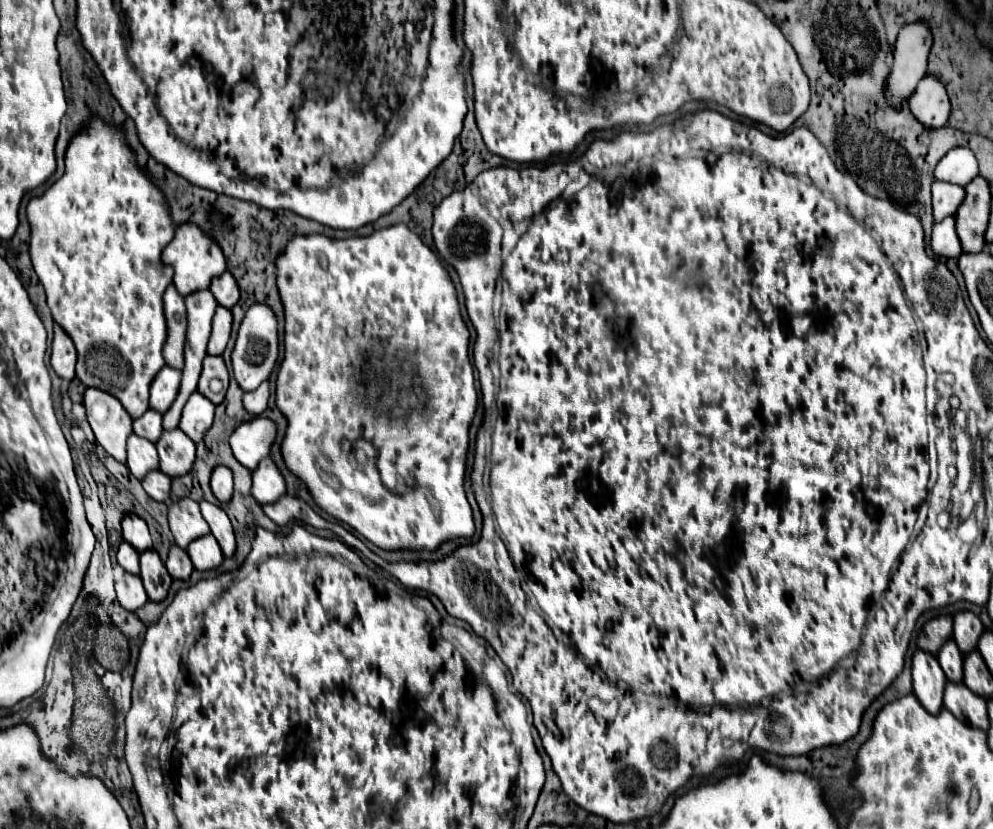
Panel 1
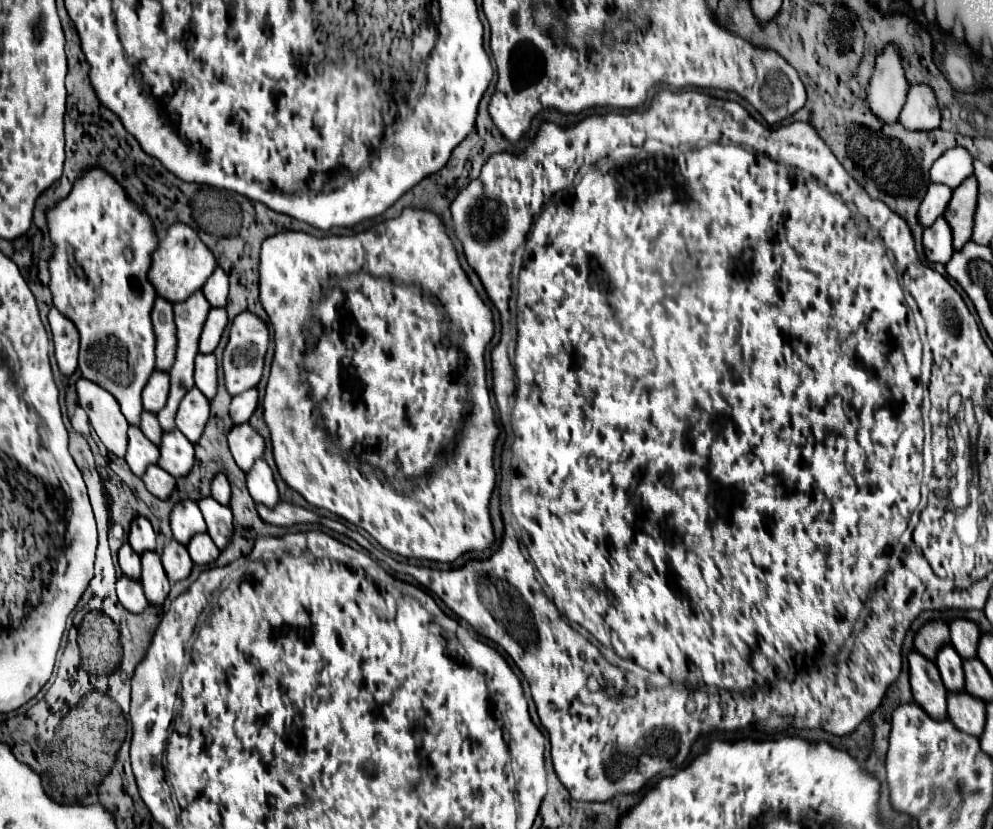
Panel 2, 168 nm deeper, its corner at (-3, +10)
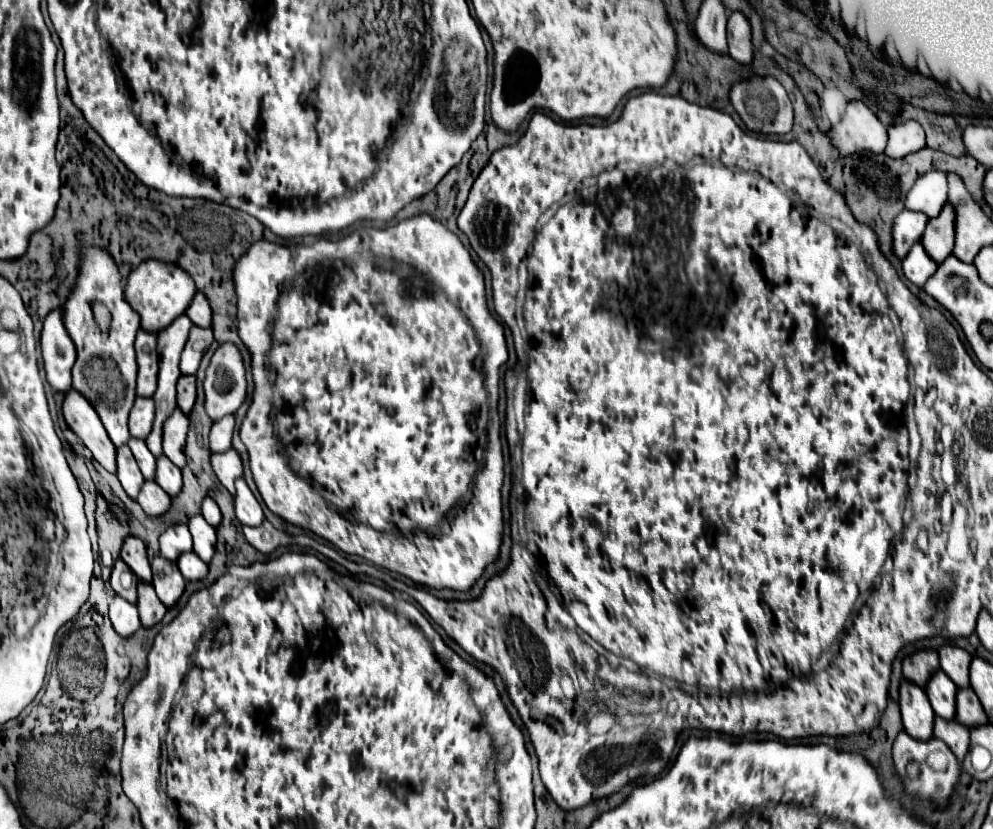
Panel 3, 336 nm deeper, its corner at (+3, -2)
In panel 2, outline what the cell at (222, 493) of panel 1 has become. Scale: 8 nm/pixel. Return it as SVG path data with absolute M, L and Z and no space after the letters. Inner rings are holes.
M218 473L214 477L214 481L212 481L212 497L218 499L218 503L228 505L228 501L230 501L230 483L228 483L226 475Z

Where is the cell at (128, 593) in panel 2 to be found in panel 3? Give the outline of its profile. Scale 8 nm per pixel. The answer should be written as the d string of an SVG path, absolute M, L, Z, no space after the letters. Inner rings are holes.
M114 597L110 605L110 621L120 637L130 637L140 629L140 617L134 603L128 603L122 597Z

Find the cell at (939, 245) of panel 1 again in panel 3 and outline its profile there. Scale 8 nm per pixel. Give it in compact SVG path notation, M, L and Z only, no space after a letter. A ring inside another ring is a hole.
M916 243L902 261L902 271L906 279L918 287L922 287L936 269L938 269L938 263L924 251L922 243Z

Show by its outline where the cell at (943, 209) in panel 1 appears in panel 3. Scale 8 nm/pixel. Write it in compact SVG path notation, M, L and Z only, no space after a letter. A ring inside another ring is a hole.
M902 211L896 217L896 227L892 227L892 237L894 237L894 253L900 259L904 259L910 247L916 241L920 241L928 221L930 217L920 211Z

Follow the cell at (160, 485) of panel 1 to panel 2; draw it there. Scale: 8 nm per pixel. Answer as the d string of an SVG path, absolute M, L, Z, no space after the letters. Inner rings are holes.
M150 465L146 469L142 481L144 481L146 489L152 495L156 495L158 499L168 499L170 493L174 491L174 487L176 487L176 479L170 473L166 473L162 467L158 467L158 465Z

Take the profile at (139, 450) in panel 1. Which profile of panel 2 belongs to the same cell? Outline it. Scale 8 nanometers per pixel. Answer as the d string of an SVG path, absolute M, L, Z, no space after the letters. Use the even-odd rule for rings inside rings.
M138 427L128 429L128 453L126 453L126 463L130 471L138 477L144 475L146 467L156 463L160 457L160 451L154 443L150 443Z

